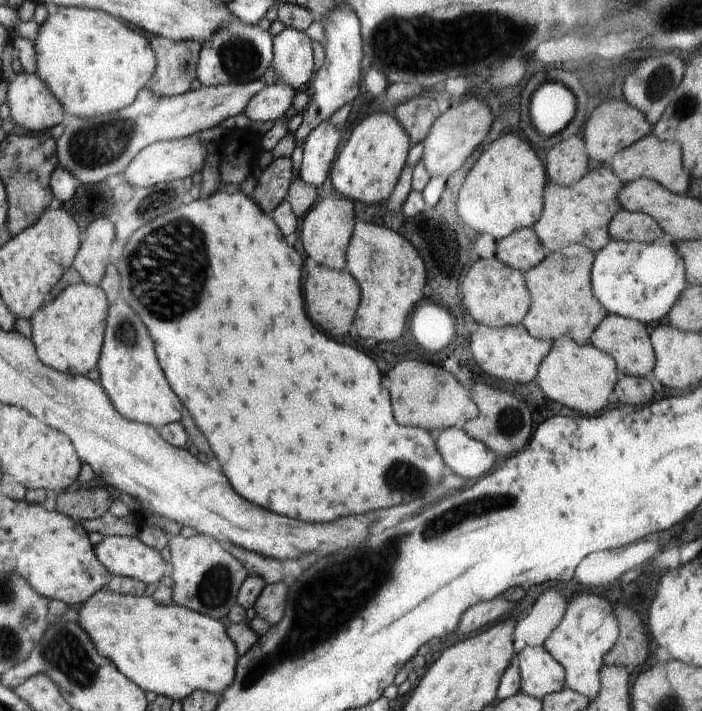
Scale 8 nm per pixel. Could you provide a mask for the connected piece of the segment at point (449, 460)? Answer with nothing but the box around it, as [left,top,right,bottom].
[435,427,497,480]

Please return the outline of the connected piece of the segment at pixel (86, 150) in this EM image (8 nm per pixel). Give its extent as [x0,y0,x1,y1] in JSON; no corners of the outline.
[56,72,278,182]

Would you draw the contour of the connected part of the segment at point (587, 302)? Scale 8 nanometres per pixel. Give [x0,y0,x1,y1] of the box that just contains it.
[524,244,607,346]

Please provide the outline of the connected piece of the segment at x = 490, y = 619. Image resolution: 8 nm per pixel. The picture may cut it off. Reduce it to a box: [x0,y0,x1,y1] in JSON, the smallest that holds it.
[458,596,514,634]

